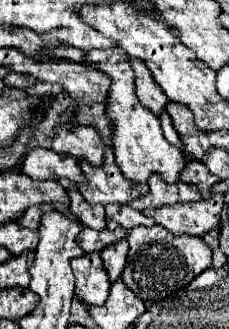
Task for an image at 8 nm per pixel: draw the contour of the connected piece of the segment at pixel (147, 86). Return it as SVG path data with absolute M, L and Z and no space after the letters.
M133 56L127 58L133 72L135 72L135 94L139 98L139 102L149 108L153 114L161 114L163 108L167 106L167 96L161 92L159 84L153 80L149 68L145 68L145 62L143 60L137 60Z

